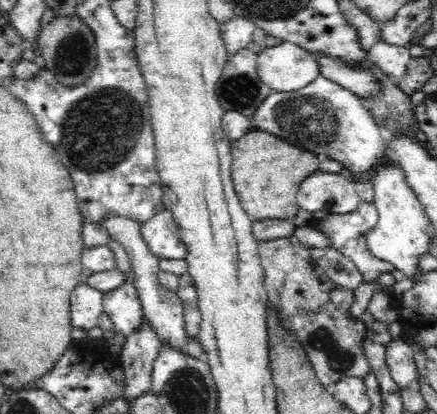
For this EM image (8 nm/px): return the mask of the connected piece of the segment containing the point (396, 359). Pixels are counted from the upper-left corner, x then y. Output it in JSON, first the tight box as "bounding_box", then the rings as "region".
{"bounding_box":[385,338,417,388],"region":[[[393,338],[385,345],[385,361],[395,383],[401,388],[415,386],[417,366],[415,351],[406,338]]]}

